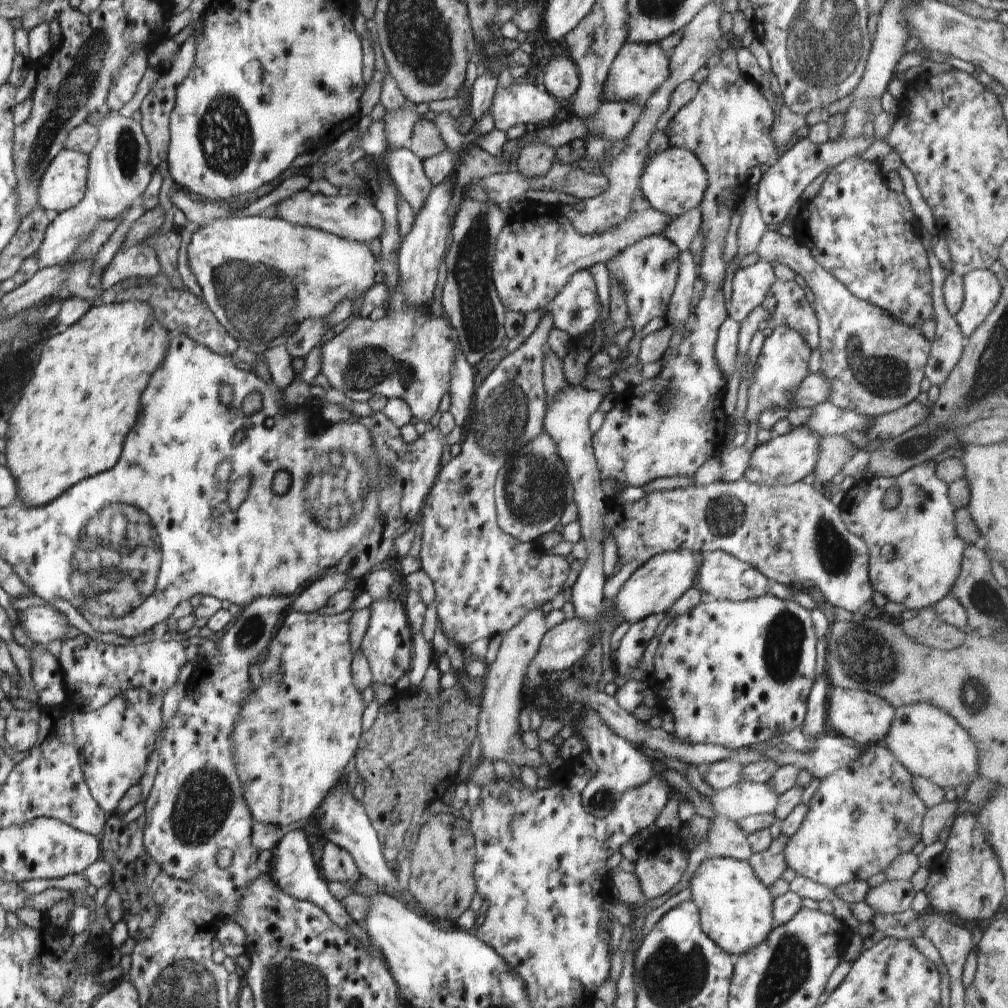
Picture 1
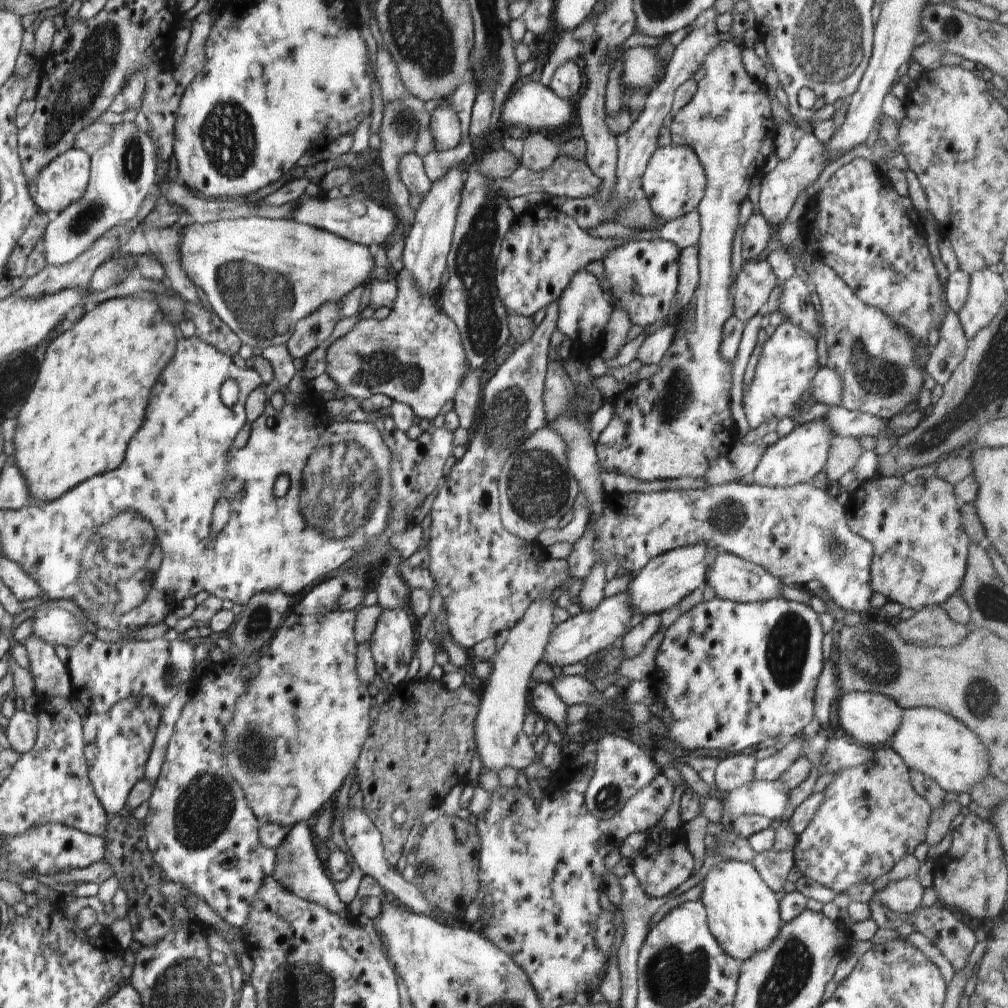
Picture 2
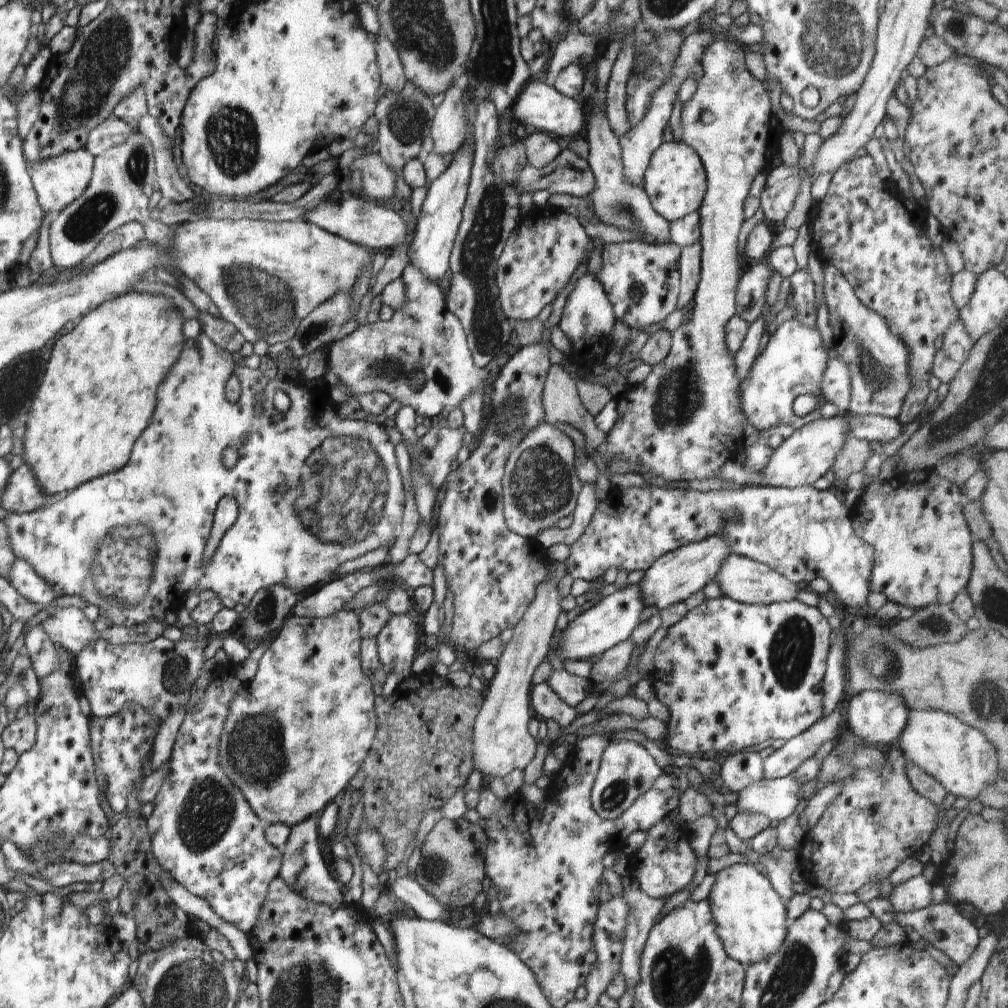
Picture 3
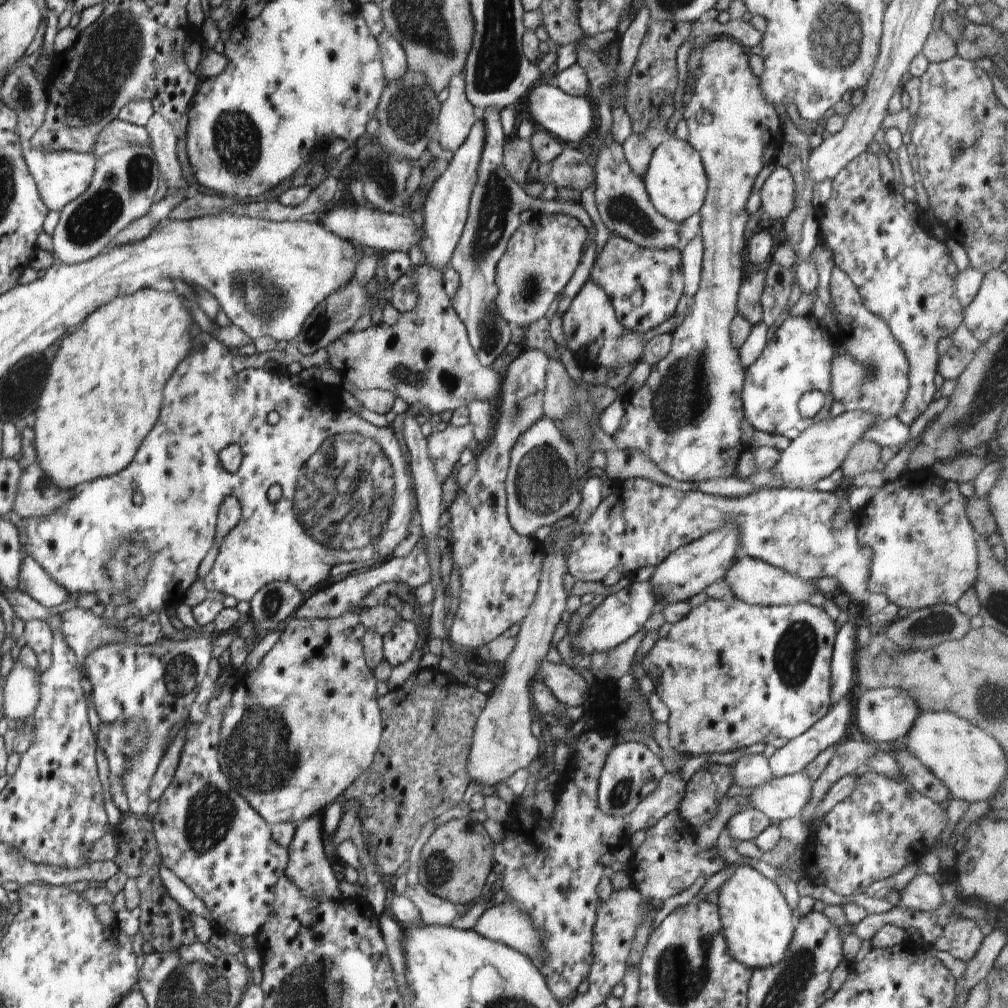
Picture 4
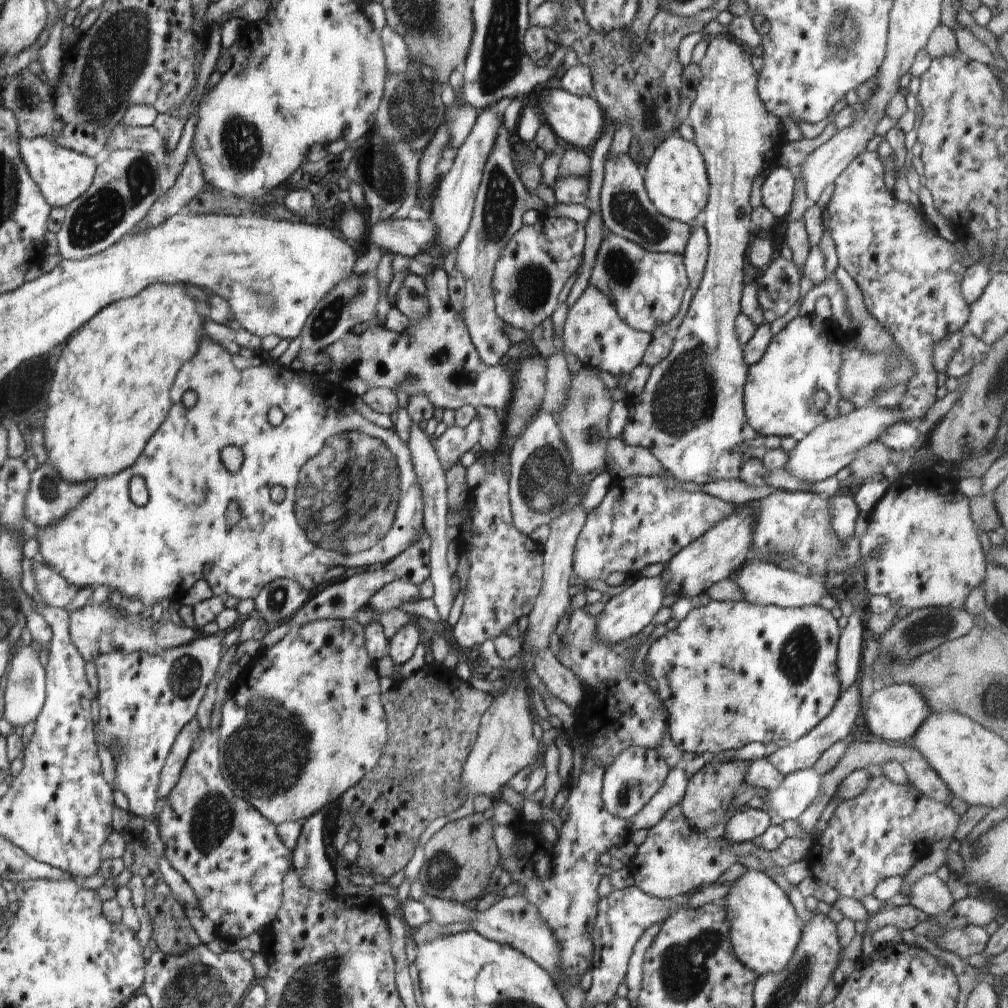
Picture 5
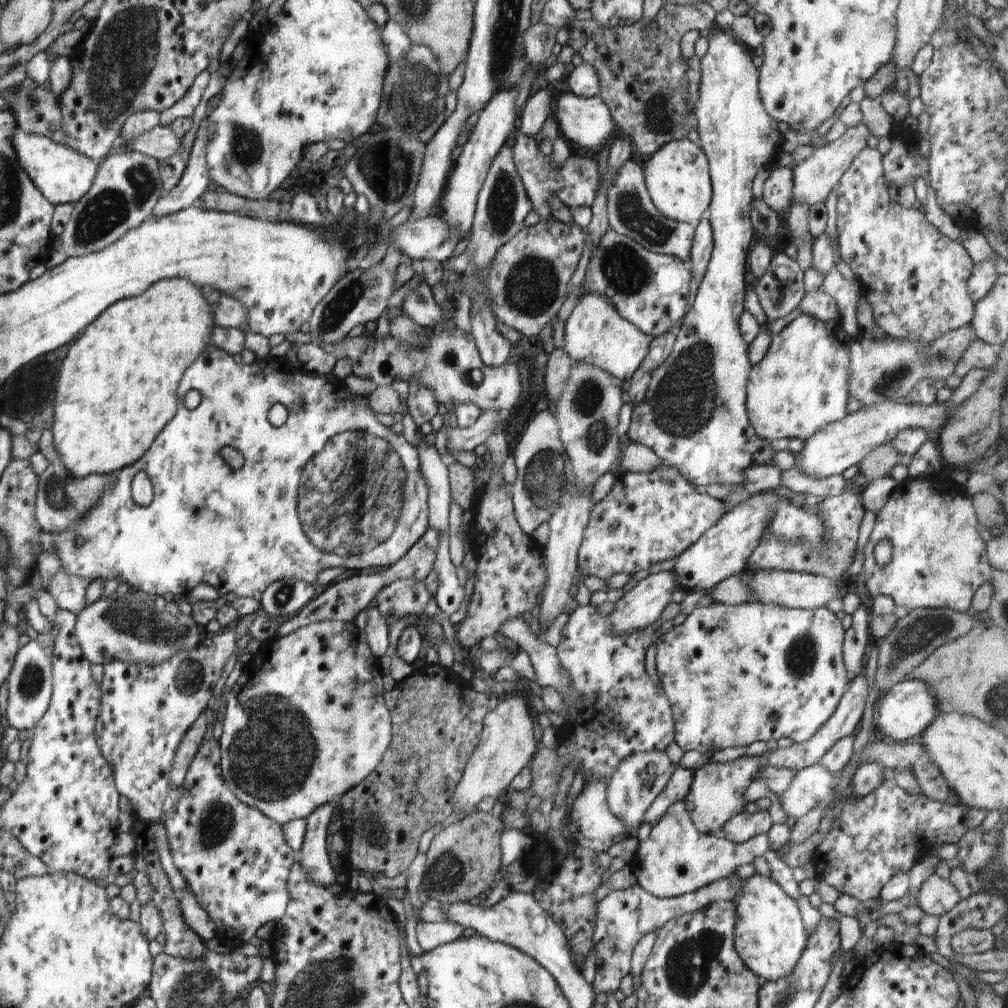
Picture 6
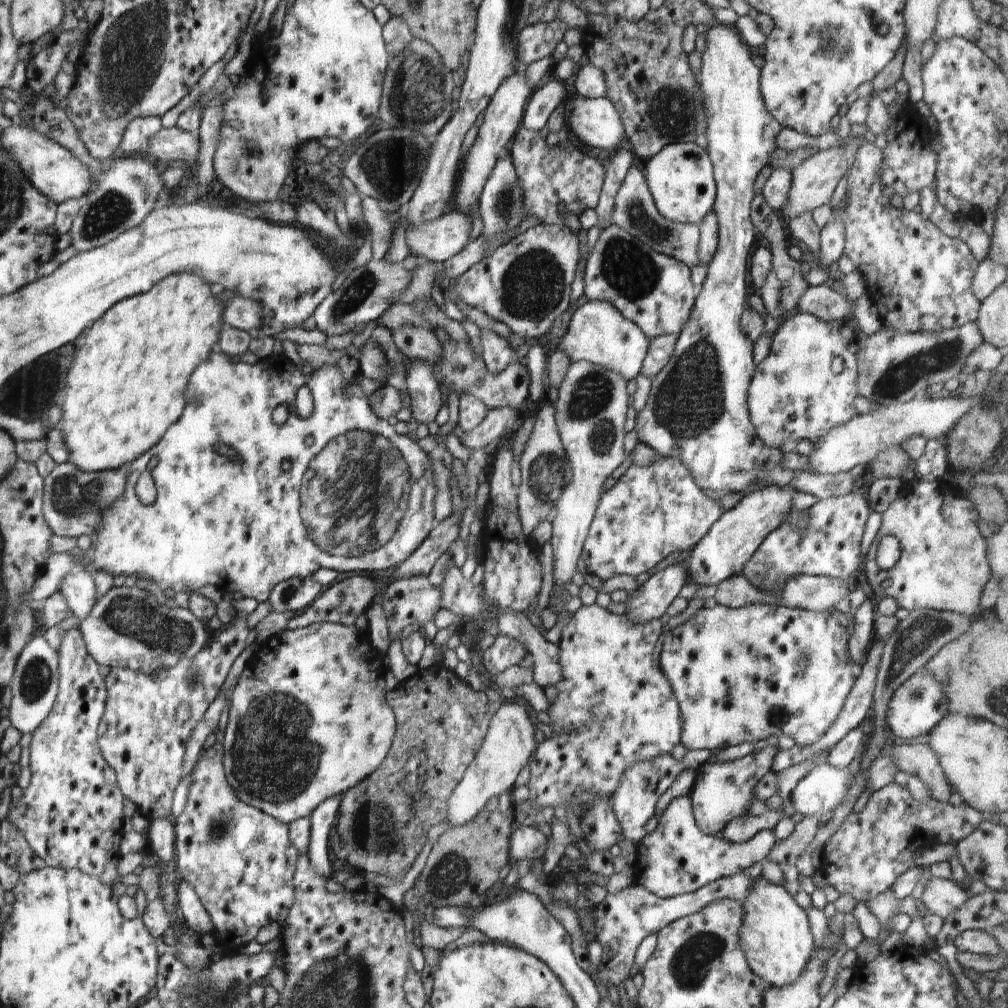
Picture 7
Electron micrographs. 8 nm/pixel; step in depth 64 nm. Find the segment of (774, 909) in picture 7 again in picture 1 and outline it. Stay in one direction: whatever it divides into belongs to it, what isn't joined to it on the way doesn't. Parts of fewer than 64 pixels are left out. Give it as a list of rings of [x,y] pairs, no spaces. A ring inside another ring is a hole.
[[[708,857],[700,864],[693,877],[688,880],[690,883],[689,891],[691,900],[699,910],[699,923],[702,932],[709,936],[724,952],[734,954],[737,957],[744,954],[749,948],[754,948],[763,940],[766,940],[768,934],[773,929],[772,916],[773,900],[770,896],[769,888],[759,881],[757,873],[748,864],[748,861],[739,861],[730,857]]]

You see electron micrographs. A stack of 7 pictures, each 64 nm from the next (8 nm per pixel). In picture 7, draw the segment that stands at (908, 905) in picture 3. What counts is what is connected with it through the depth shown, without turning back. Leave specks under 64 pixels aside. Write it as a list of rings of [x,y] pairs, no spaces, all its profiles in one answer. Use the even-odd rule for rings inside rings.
[[[932,876],[925,884],[919,902],[925,913],[932,913],[944,919],[960,908],[969,896],[967,889],[961,887],[957,880]]]

